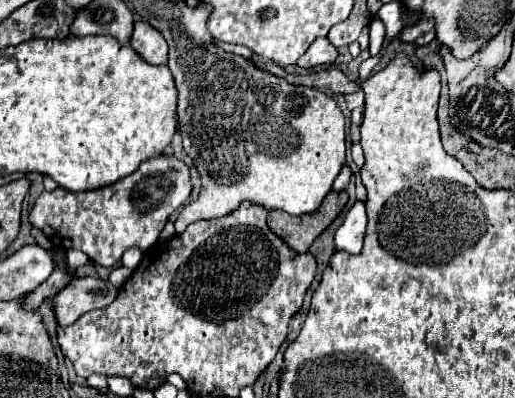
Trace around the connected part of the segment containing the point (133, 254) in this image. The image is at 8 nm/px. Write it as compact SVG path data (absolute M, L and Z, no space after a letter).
M131 249L131 251L127 251L125 255L123 255L123 259L121 259L121 263L127 267L127 269L135 269L137 265L139 265L139 259L143 257L143 251L139 251L139 249Z

